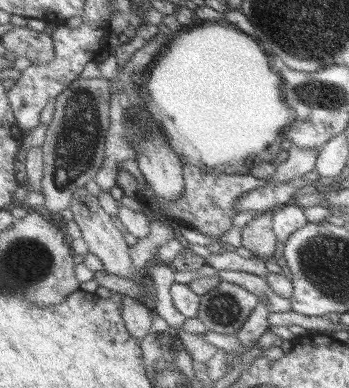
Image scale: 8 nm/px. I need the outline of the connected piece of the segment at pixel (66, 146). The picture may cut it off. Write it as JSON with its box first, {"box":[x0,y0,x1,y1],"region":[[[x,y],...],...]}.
{"box":[42,77,113,217],"region":[[[80,77],[57,98],[55,118],[49,125],[46,141],[42,147],[45,156],[42,193],[46,199],[43,209],[48,211],[48,215],[60,217],[59,213],[66,209],[72,209],[77,192],[86,188],[90,181],[96,181],[100,170],[104,168],[106,144],[108,144],[108,134],[110,134],[112,126],[113,94],[110,80],[103,77],[92,79]]]}

